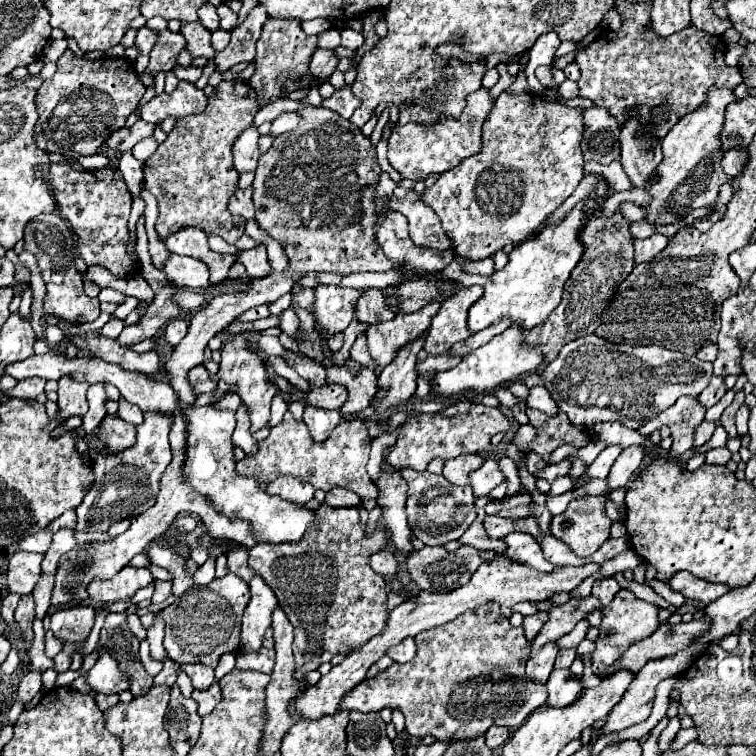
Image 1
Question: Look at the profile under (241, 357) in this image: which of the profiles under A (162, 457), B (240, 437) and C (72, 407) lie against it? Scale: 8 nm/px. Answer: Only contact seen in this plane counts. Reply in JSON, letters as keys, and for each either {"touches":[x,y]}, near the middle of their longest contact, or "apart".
{"A":"apart","B":{"touches":[248,417]},"C":"apart"}

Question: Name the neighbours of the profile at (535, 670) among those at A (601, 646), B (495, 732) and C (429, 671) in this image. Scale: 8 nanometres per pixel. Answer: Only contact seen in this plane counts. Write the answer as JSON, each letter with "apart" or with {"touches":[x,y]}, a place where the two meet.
{"A":"apart","B":"apart","C":{"touches":[527,677]}}

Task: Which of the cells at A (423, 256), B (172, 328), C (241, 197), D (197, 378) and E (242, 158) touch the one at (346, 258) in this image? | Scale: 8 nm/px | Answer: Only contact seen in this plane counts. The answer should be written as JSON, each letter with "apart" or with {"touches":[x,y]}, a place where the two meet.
{"A":{"touches":[383,251]},"B":{"touches":[185,335]},"C":{"touches":[253,202]},"D":{"touches":[188,380]},"E":{"touches":[257,162]}}

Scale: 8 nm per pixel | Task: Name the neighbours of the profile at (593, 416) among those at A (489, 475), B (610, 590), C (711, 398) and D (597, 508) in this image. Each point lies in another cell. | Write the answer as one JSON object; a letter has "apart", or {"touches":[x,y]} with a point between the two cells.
{"A":"apart","B":"apart","C":{"touches":[706,386]},"D":"apart"}

